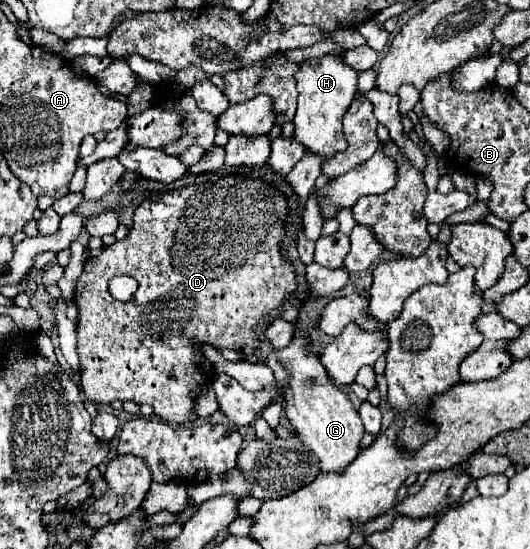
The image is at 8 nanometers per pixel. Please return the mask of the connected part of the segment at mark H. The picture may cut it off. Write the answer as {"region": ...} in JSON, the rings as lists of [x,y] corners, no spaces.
{"region":[[[328,53],[302,61],[294,77],[298,83],[298,109],[294,115],[296,141],[300,141],[308,151],[322,157],[344,151],[348,143],[342,133],[342,117],[356,97],[358,73],[344,63],[344,53]]]}

